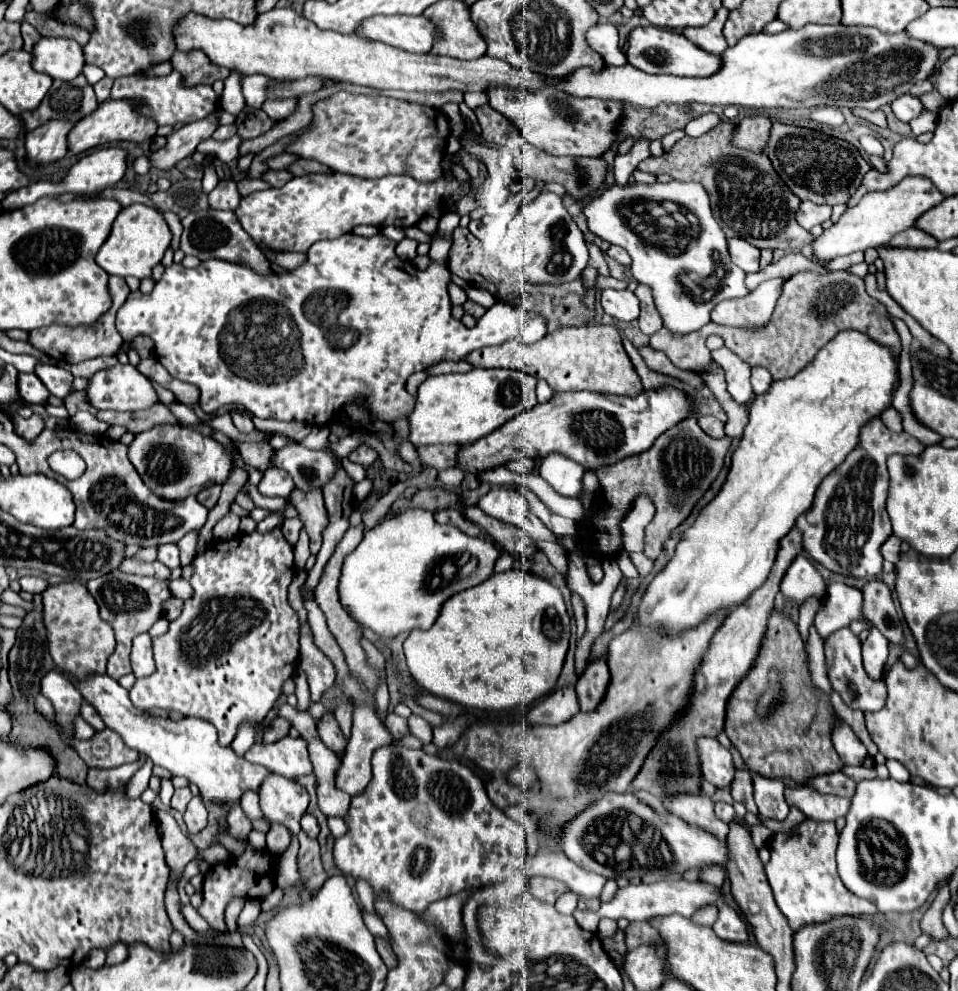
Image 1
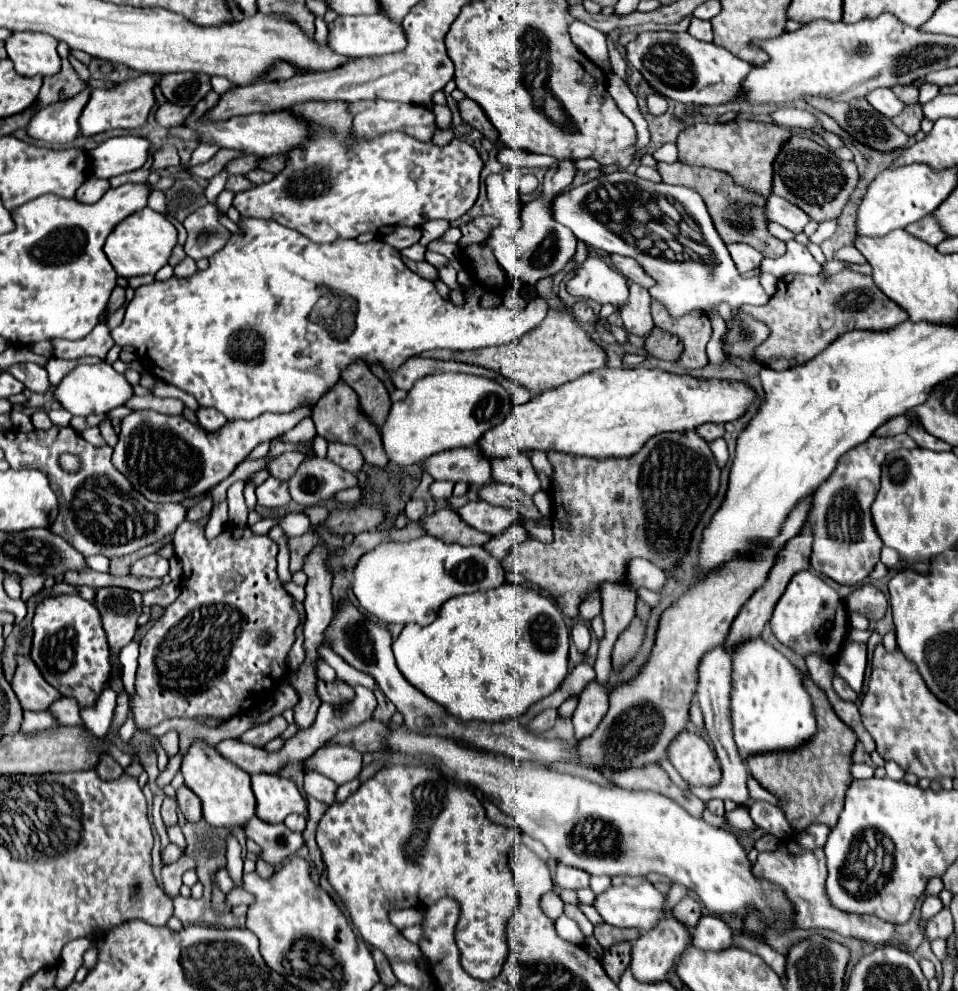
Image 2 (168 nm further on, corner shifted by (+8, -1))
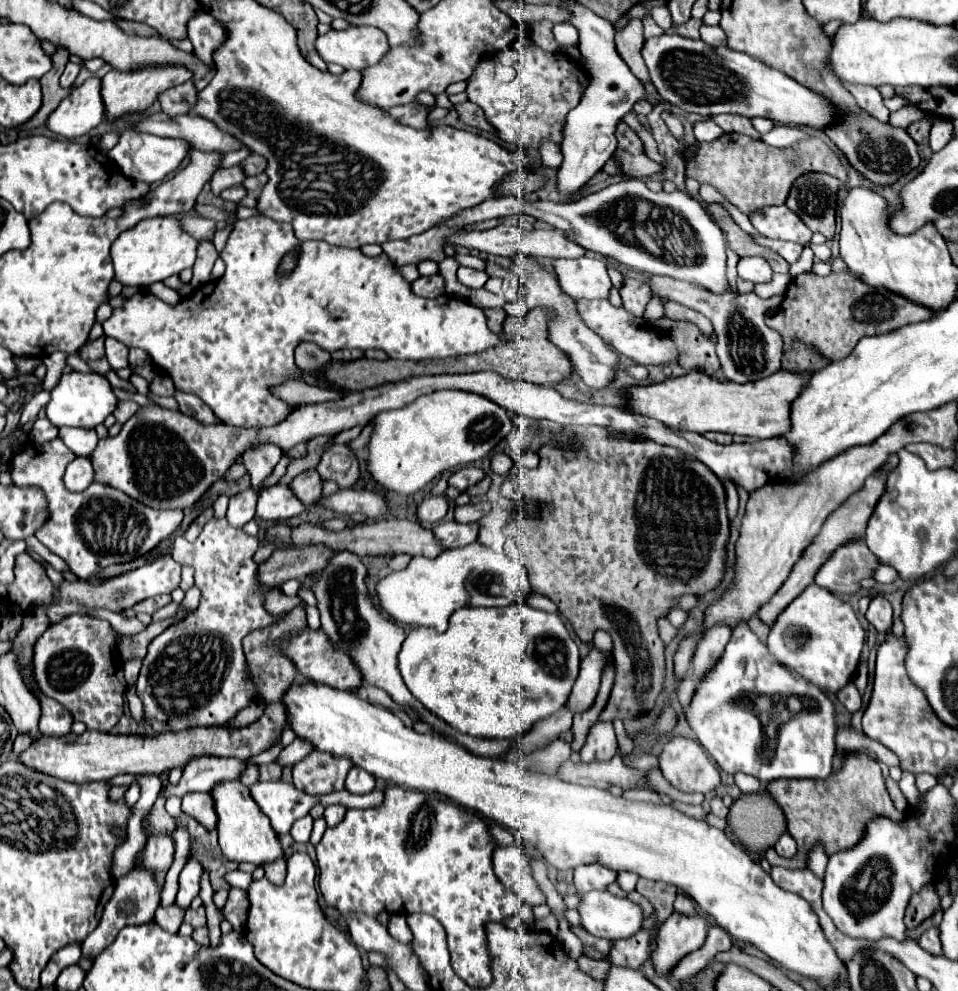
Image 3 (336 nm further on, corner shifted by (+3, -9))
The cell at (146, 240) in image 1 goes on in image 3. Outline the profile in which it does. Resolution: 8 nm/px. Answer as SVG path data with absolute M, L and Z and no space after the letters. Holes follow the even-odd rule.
M175 216L141 220L133 228L125 230L111 246L115 278L123 286L149 286L153 282L163 282L165 278L193 266L197 246L199 240L185 232Z

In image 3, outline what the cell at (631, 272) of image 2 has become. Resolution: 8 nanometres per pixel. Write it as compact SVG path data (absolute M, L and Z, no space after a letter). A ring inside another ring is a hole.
M651 276L649 286L663 300L675 300L679 304L695 308L697 312L705 314L711 320L717 334L717 356L721 360L721 370L727 376L727 380L739 382L739 384L755 382L775 374L781 368L783 338L779 336L779 332L767 328L765 310L769 306L779 306L783 300L783 294L773 296L769 300L761 300L753 292L741 294L729 288L727 292L723 292L723 296L713 296L713 292L707 292L705 288L699 288L695 284L687 284L681 280L673 280L667 276Z

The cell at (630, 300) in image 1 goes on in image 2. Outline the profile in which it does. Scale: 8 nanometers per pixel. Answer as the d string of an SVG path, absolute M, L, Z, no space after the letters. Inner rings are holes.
M590 256L568 282L568 292L576 298L590 298L600 306L612 304L616 310L628 300L626 278L598 256Z

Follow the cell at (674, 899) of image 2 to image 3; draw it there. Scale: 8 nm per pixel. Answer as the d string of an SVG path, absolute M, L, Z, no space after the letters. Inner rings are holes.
M655 926L651 930L637 932L635 936L613 940L609 950L611 964L619 964L625 968L639 968L649 958L649 940L655 934Z

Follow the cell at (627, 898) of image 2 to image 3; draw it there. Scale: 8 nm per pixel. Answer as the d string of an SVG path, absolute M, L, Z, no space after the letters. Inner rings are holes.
M607 890L581 894L577 912L581 916L581 926L589 934L607 940L633 936L641 930L643 922L643 912L637 904L627 898L617 898Z

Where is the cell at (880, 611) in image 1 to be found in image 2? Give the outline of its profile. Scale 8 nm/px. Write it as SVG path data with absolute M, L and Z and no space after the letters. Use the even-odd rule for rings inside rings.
M862 584L860 588L852 590L844 600L844 604L848 606L850 614L858 612L868 620L882 620L888 606L884 592L872 584Z

